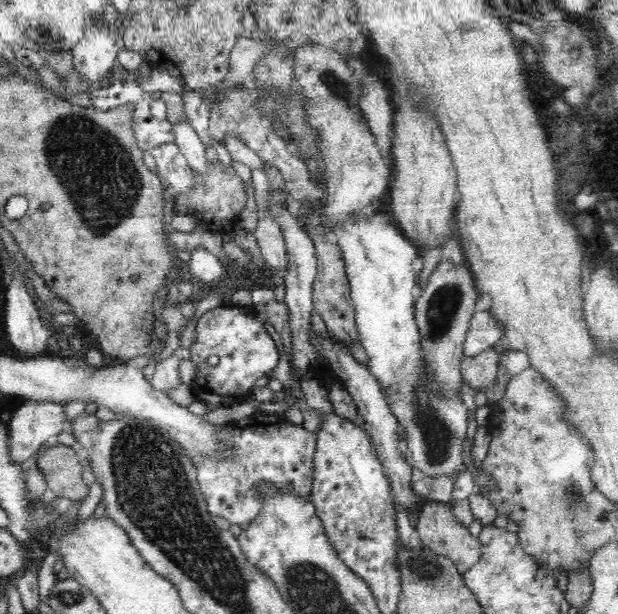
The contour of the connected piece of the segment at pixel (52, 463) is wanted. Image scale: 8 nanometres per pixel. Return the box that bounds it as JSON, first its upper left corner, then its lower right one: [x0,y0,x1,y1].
[36,443,90,501]

